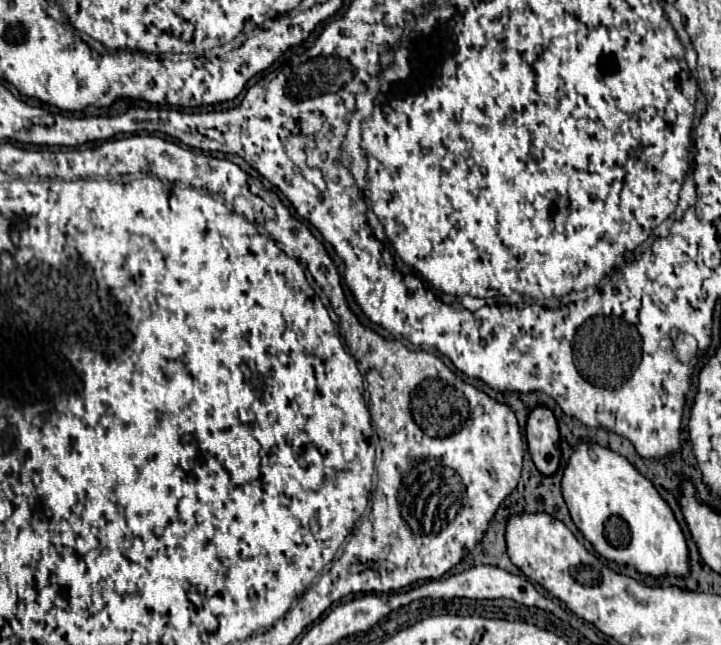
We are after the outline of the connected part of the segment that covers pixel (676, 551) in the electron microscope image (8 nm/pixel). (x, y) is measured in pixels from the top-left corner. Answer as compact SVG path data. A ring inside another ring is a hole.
M578 443L562 477L562 493L574 525L608 561L630 565L642 575L688 577L690 557L684 533L656 487L624 457L600 445Z

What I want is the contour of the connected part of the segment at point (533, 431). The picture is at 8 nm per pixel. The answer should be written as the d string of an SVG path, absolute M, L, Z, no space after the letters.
M536 407L526 425L528 451L542 475L552 475L560 467L560 433L550 409Z

